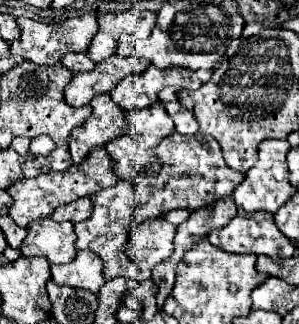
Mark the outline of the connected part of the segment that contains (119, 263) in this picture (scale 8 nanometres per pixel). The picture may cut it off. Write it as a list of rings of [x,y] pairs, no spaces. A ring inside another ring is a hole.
[[[170,134],[158,142],[154,154],[160,164],[144,166],[144,174],[136,178],[120,180],[112,188],[104,188],[90,198],[92,202],[92,216],[84,222],[74,224],[76,232],[76,248],[78,250],[92,250],[104,260],[104,276],[136,276],[136,264],[126,256],[128,246],[128,232],[134,222],[154,220],[164,216],[170,210],[198,210],[204,206],[222,200],[224,196],[232,196],[232,190],[244,180],[244,174],[232,170],[222,156],[218,142],[206,134]],[[140,218],[140,220],[138,220]]]

